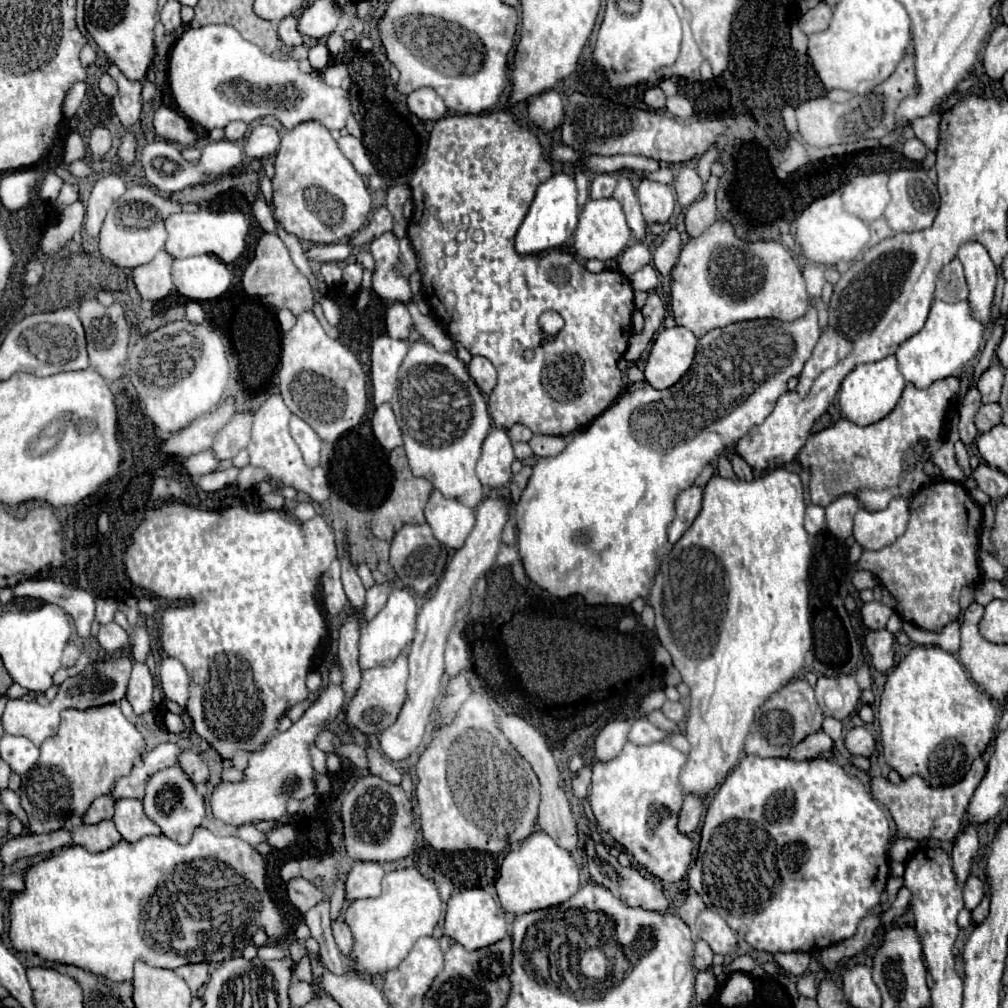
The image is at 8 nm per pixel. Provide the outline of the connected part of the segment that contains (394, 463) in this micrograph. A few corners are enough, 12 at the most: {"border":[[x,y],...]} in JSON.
{"border":[[403,448],[389,454],[395,482],[371,532],[391,542],[403,524],[423,524],[433,492],[411,474]]}

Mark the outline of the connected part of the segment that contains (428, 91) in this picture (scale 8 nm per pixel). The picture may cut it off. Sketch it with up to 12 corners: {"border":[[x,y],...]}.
{"border":[[433,88],[409,94],[407,106],[421,120],[439,120],[447,106]]}

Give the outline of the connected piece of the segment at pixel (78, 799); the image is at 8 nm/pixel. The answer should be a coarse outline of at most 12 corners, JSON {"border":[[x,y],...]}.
{"border":[[119,704],[63,710],[21,784],[35,834],[113,790],[145,750]]}

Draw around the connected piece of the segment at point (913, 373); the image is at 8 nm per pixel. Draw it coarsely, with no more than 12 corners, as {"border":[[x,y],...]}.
{"border":[[935,300],[895,356],[927,388],[959,376],[979,352],[983,322],[967,300]]}

